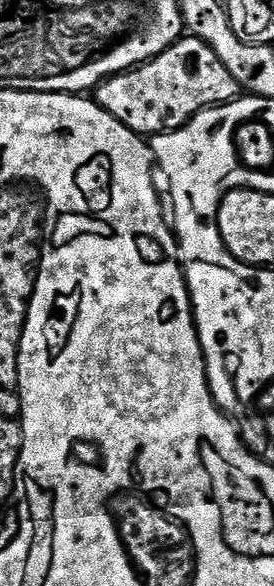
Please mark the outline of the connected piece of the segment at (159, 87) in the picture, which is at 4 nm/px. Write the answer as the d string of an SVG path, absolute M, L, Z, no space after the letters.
M189 34L183 35L182 39L147 64L111 76L96 89L97 104L128 130L143 138L174 132L188 123L197 112L228 104L239 99L239 96L236 78L232 78L232 74L228 74L228 66L216 58L212 46Z

